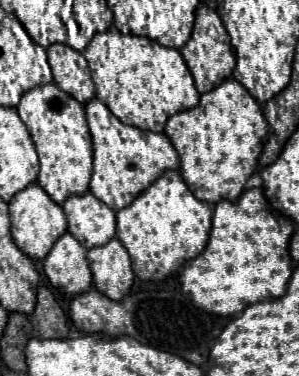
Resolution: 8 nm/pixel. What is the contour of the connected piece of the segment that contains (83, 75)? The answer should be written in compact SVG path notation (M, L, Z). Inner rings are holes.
M55 43L47 47L47 59L53 71L55 85L77 99L81 105L87 105L95 97L95 85L91 81L91 71L85 57L71 49L69 45Z

